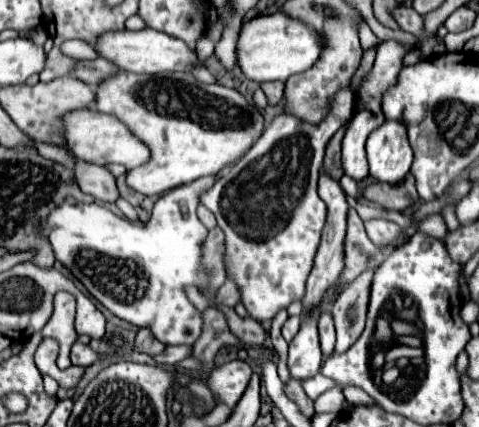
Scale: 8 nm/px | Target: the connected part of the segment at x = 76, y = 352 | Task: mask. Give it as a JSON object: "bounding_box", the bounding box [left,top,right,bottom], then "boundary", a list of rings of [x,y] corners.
{"bounding_box":[71,343,99,367],"boundary":[[[75,343],[71,349],[71,363],[79,367],[91,367],[93,363],[99,361],[99,353],[95,353],[89,345]]]}

